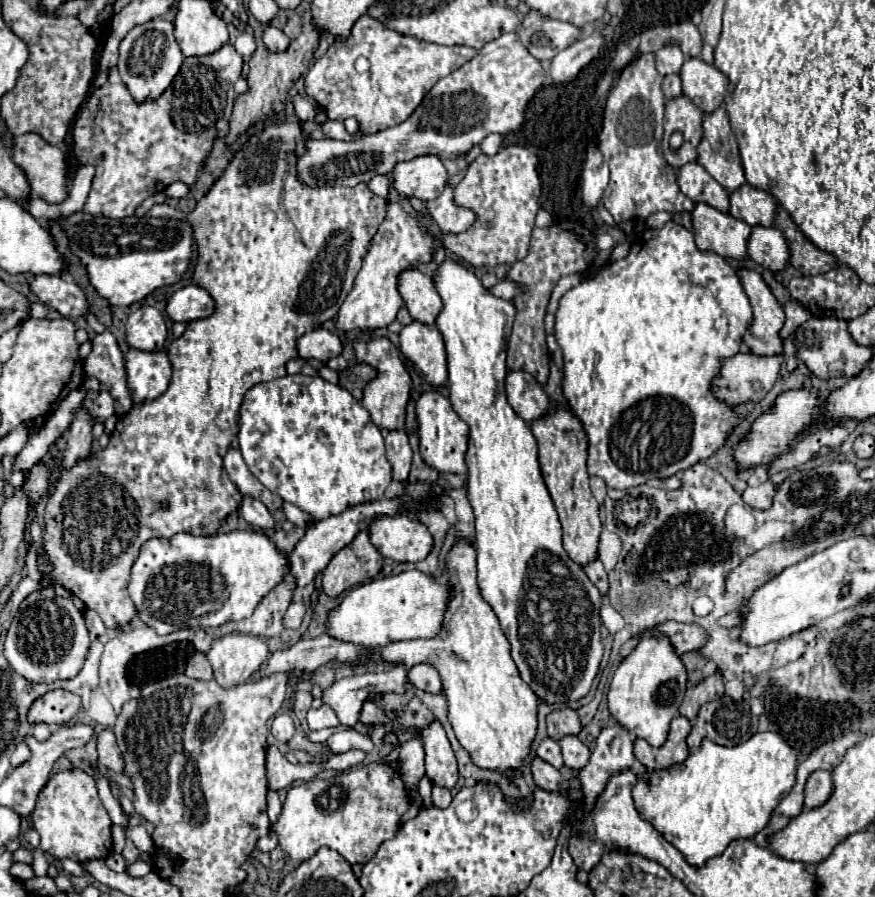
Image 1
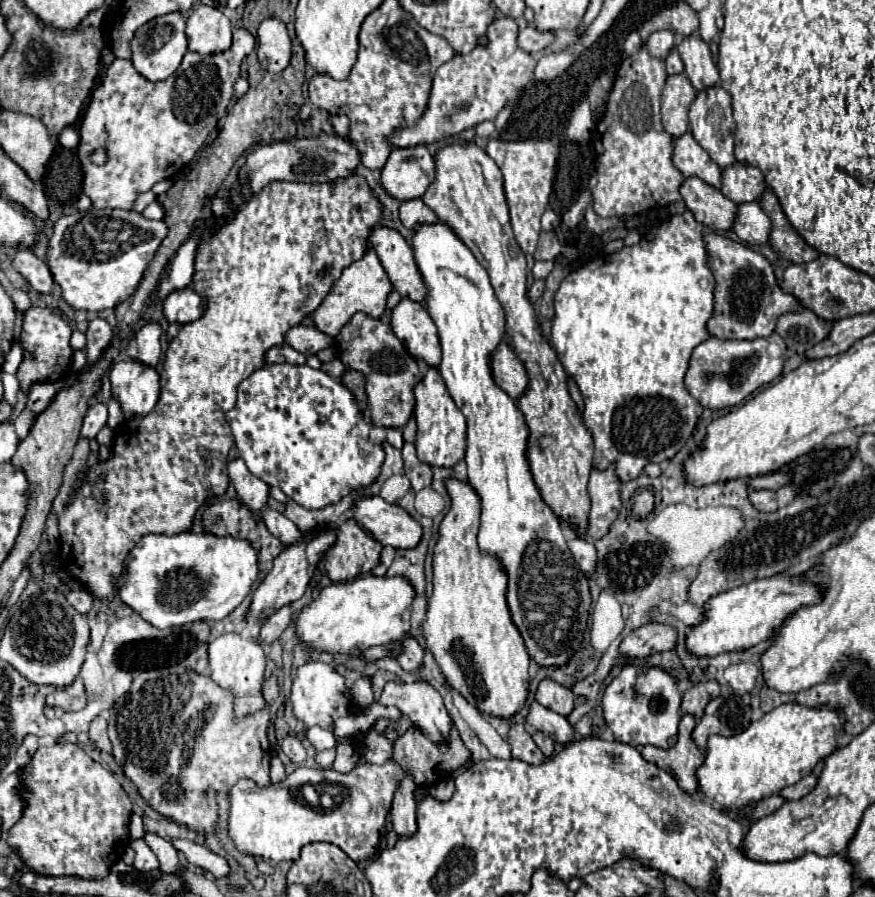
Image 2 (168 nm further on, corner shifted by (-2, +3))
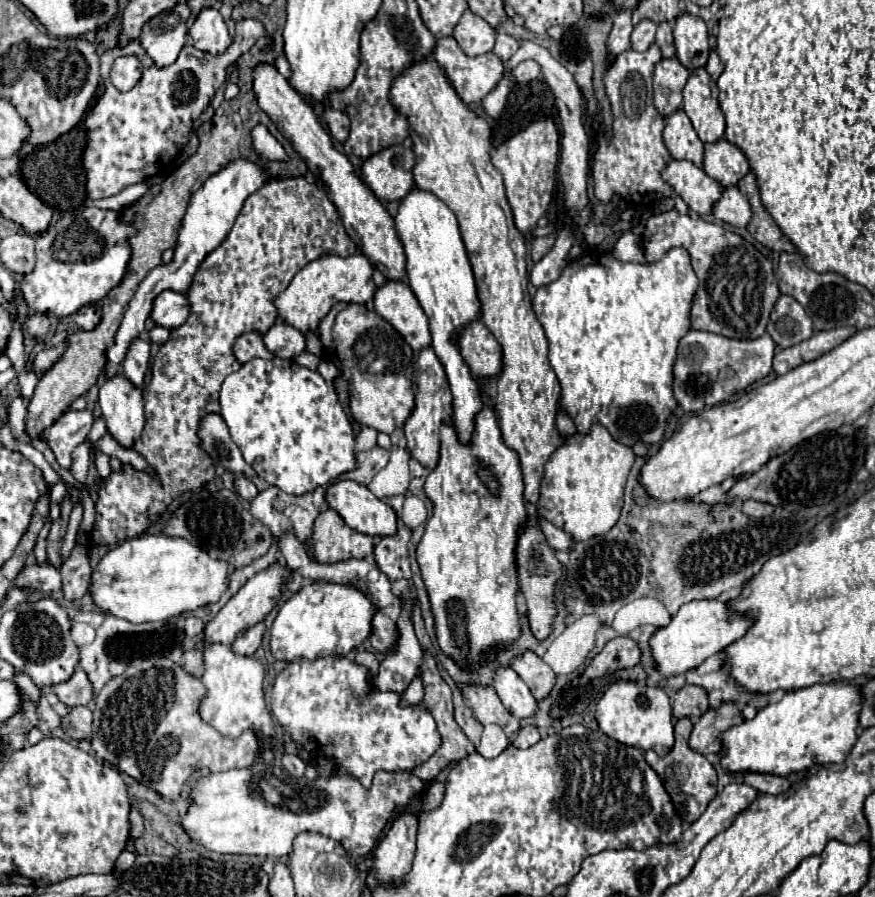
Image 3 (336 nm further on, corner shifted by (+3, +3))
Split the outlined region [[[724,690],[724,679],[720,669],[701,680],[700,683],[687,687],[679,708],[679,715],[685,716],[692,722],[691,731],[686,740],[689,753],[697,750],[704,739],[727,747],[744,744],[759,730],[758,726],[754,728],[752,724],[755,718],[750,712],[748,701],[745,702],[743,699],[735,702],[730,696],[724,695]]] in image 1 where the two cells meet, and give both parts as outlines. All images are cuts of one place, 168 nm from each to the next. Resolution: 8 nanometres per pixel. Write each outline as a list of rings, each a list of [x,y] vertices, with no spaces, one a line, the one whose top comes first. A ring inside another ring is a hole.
[[[718,669],[704,680],[701,680],[700,683],[687,687],[682,705],[679,708],[679,715],[685,716],[691,722],[695,721],[699,708],[707,702],[723,697],[724,690],[723,675],[721,670]]]
[[[723,695],[718,700],[703,704],[699,708],[695,721],[692,722],[691,731],[686,740],[689,753],[697,750],[704,739],[727,747],[744,744],[744,742],[747,742],[759,730],[758,726],[754,728],[752,720],[755,721],[755,718],[750,712],[748,701],[745,702],[744,699],[740,702],[735,702],[730,696]]]

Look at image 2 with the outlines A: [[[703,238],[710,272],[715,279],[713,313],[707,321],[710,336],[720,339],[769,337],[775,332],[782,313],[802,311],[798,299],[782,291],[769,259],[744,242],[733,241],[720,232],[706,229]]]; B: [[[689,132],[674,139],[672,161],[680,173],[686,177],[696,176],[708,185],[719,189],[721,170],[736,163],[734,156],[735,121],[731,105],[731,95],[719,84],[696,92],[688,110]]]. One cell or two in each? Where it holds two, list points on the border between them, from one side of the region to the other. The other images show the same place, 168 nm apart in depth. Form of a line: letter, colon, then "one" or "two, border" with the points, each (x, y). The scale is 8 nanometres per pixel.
A: one
B: two, border (689, 132), (704, 150), (721, 169)

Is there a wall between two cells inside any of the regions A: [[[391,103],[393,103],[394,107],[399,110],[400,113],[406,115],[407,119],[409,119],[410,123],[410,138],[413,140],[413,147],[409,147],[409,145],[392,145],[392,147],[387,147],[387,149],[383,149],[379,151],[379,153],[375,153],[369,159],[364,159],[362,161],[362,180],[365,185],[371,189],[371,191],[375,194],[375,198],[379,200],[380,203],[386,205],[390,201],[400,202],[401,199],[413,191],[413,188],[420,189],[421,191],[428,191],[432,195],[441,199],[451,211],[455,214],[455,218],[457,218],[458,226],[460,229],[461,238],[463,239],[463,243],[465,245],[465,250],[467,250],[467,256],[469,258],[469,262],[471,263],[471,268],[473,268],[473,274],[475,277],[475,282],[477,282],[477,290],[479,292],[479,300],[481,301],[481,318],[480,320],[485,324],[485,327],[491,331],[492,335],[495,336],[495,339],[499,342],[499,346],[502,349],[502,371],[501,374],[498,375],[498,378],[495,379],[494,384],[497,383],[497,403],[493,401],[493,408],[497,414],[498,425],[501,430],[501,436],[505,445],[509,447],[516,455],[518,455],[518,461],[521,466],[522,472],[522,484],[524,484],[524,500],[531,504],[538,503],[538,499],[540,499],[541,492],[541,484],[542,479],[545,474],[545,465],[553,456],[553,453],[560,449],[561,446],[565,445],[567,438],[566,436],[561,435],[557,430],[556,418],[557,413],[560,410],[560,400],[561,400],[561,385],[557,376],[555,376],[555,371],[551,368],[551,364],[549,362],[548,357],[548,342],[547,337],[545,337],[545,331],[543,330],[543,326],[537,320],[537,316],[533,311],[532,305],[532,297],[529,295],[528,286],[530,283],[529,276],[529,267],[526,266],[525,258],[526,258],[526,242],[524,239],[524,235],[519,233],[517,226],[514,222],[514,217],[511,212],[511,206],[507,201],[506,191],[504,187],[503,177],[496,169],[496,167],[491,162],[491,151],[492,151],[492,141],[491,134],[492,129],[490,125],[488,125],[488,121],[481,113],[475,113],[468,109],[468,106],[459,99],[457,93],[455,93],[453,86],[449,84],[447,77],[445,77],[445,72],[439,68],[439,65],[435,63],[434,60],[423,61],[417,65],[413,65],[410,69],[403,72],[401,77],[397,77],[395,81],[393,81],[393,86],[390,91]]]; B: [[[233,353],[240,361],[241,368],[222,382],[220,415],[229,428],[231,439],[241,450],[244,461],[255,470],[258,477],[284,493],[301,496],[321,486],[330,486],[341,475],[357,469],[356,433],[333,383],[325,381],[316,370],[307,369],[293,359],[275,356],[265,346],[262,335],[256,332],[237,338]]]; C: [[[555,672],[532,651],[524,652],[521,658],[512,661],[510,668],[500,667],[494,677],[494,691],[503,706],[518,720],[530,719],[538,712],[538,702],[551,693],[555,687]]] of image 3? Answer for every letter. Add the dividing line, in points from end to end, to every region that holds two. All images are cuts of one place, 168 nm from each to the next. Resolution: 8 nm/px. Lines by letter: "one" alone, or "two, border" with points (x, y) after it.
A: two, border (412, 148), (416, 158), (412, 169), (413, 182), (416, 187)
B: two, border (275, 356), (269, 359), (254, 357), (241, 364)
C: two, border (511, 666), (525, 684), (538, 701)

